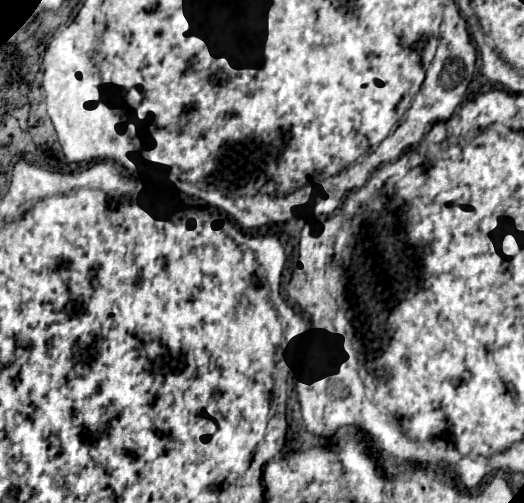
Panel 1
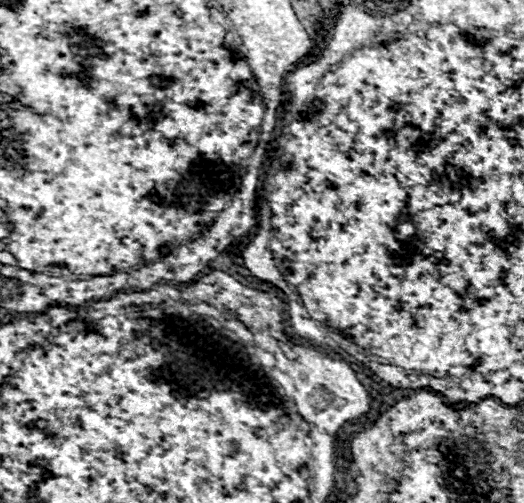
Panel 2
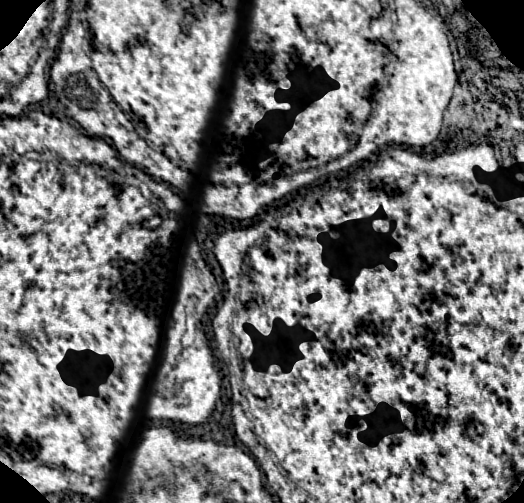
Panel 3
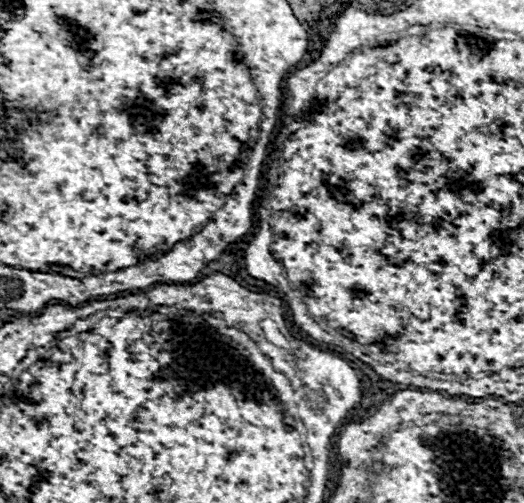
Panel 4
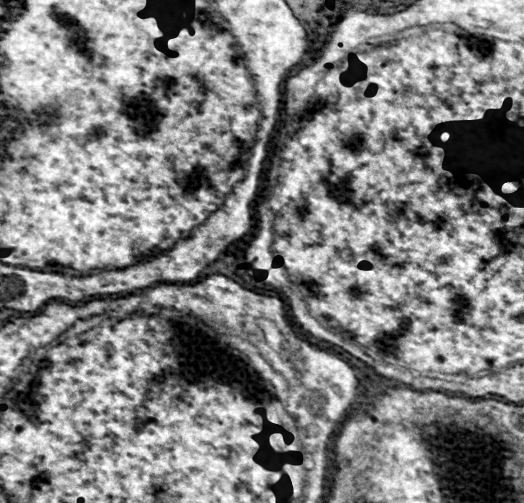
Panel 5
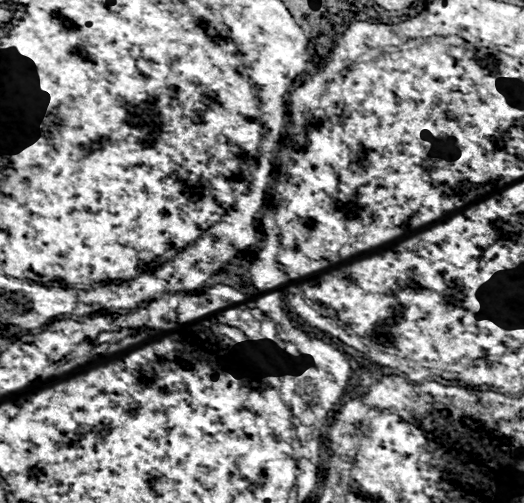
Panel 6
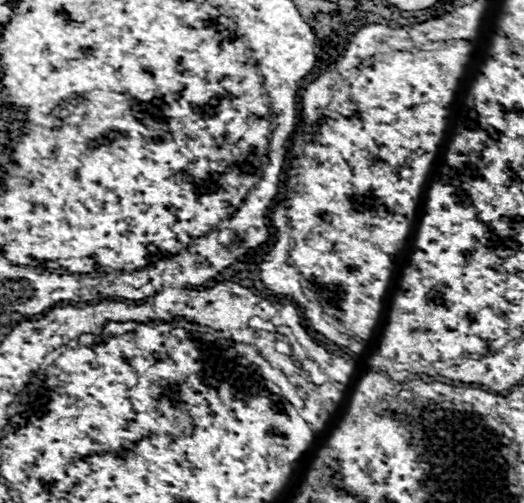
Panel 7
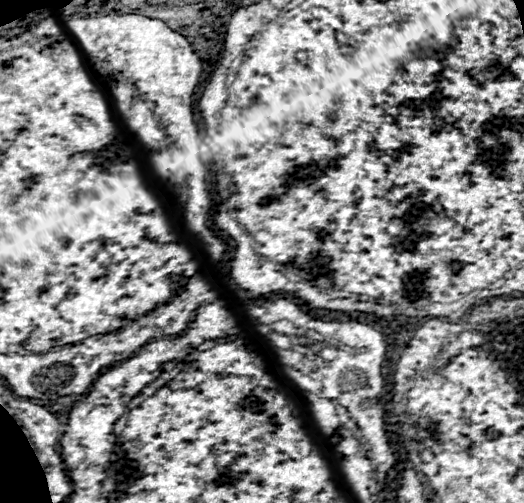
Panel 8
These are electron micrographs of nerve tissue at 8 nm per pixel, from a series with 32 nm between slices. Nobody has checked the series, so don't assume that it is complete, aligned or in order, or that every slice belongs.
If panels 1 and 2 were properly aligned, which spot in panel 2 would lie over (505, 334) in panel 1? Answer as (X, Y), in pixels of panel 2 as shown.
(173, 493)

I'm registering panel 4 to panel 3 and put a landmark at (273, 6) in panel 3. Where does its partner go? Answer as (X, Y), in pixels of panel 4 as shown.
(112, 63)

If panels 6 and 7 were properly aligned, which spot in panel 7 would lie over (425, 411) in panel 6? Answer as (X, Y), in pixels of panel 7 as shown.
(408, 410)

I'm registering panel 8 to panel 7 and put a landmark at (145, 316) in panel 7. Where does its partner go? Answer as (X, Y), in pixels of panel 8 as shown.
(194, 343)

